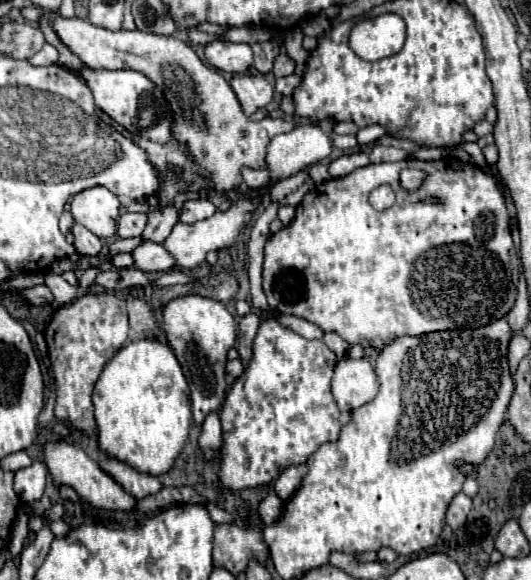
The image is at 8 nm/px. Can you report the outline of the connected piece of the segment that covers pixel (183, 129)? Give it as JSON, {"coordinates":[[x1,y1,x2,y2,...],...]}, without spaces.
{"coordinates":[[64,19,52,21,58,37,76,53,84,65,94,69,134,69,144,73,164,89,166,101,174,117,174,139,180,145,190,145,190,153,198,157,198,167,210,175,206,187,218,193,228,193,242,181,240,169,266,167,266,147,272,137,292,131,296,125,284,119,252,121,242,113,242,107,232,91,230,83,210,65,204,65,194,49,174,37,134,31,108,31,94,27,86,19]]}

